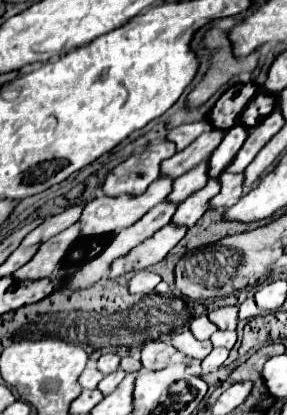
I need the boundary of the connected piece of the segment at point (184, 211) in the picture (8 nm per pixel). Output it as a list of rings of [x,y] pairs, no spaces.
[[[210,179],[206,183],[206,187],[192,193],[192,197],[188,197],[184,203],[180,203],[172,221],[178,225],[186,225],[186,227],[196,225],[196,221],[208,211],[208,201],[212,201],[212,197],[216,197],[216,193],[220,193],[220,179]]]

